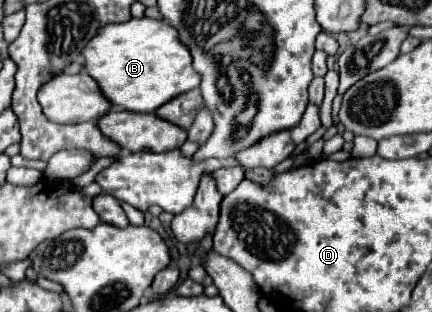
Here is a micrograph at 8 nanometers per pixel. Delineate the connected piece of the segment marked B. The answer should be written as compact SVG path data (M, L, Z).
M131 18L123 24L105 24L83 48L83 68L99 84L111 106L129 112L155 112L171 98L199 86L189 50L177 40L177 30L165 20Z

